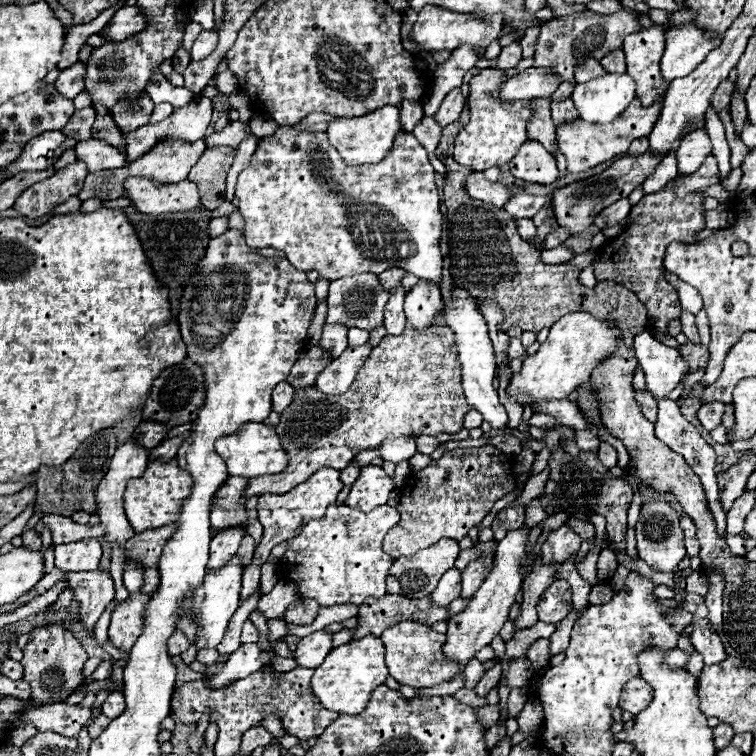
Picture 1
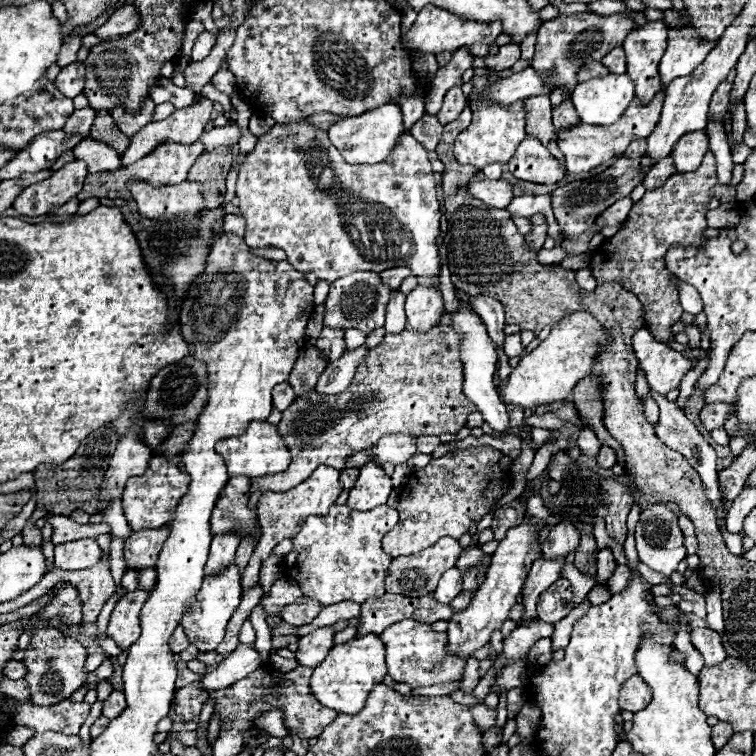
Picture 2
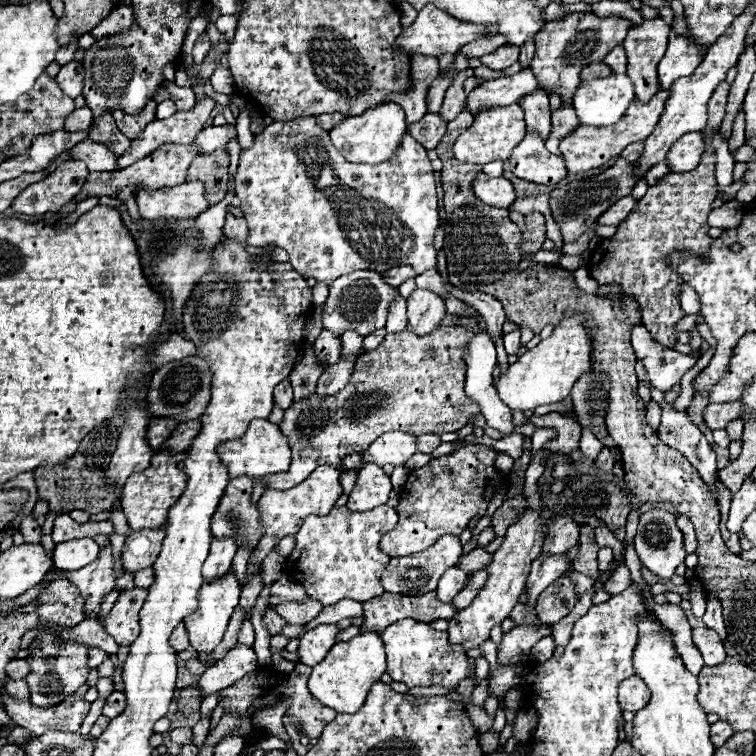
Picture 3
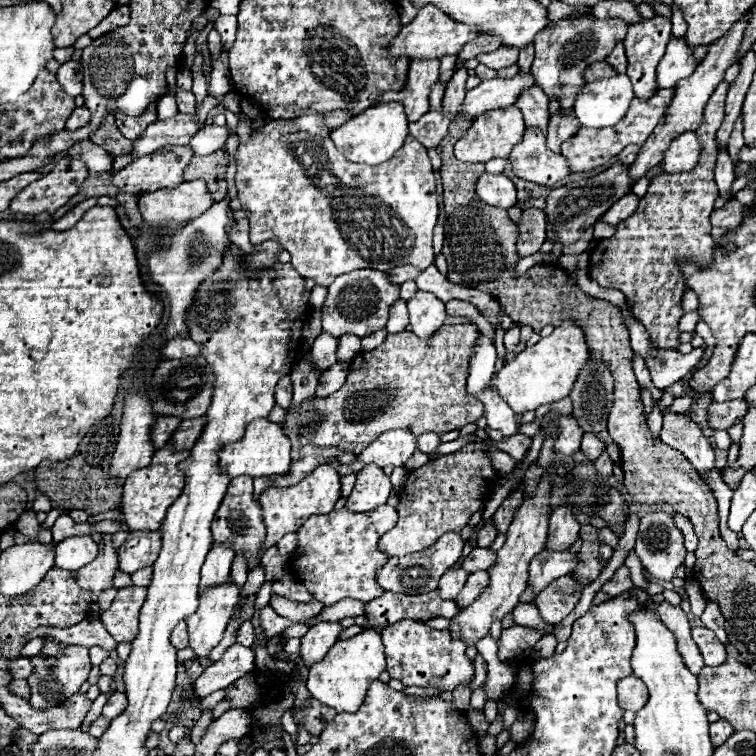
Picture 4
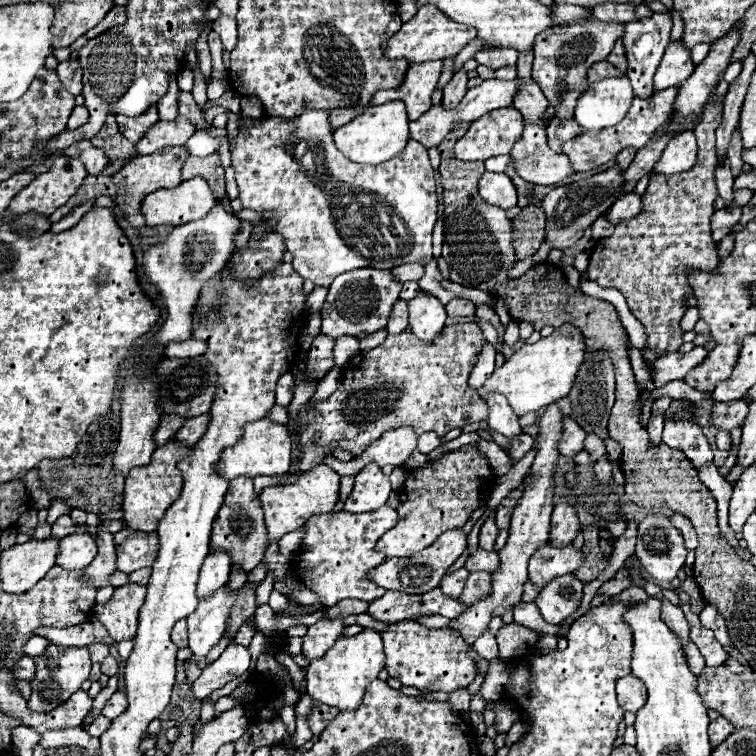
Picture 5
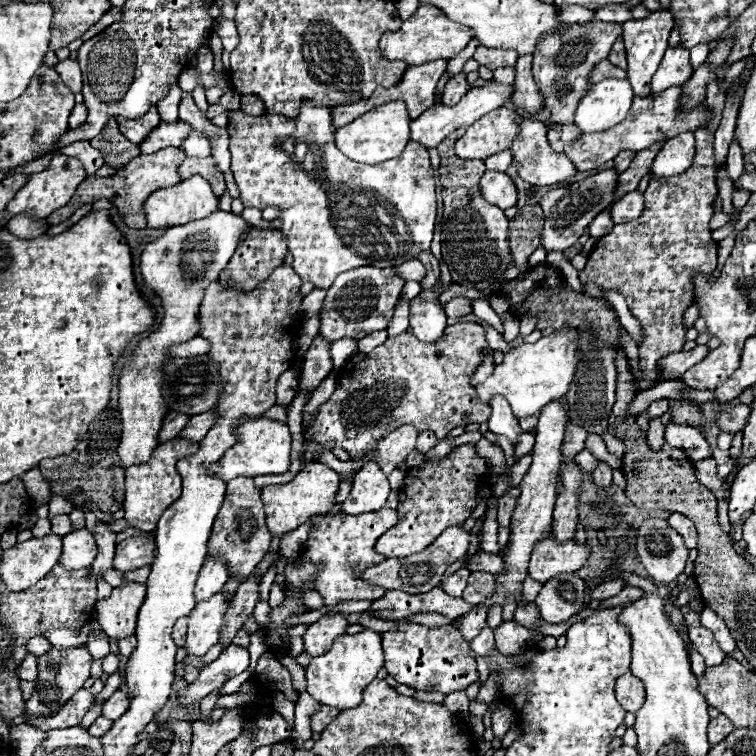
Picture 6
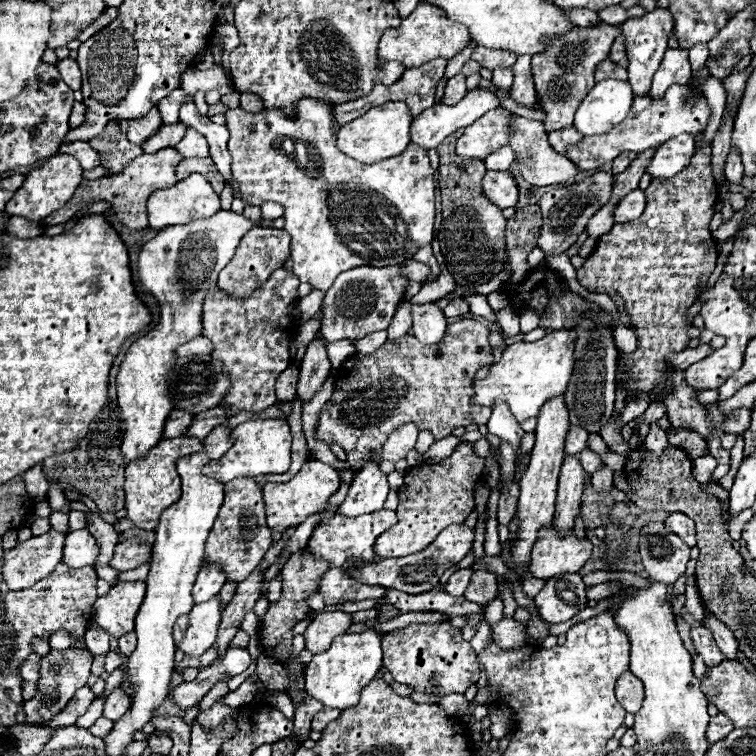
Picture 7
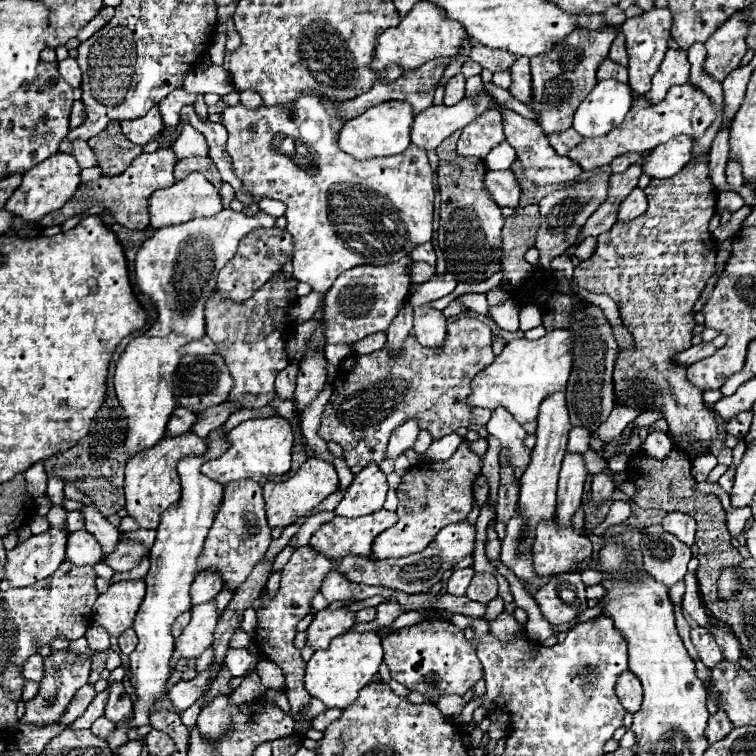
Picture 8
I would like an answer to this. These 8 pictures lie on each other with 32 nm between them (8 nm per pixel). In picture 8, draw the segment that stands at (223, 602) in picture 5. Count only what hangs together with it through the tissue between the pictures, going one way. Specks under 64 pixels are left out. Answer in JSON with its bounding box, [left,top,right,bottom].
[176,602,220,658]

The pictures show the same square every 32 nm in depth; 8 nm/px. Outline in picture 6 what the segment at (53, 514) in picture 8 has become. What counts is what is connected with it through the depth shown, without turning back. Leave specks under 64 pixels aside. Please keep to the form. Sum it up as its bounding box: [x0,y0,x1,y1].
[52,514,76,536]

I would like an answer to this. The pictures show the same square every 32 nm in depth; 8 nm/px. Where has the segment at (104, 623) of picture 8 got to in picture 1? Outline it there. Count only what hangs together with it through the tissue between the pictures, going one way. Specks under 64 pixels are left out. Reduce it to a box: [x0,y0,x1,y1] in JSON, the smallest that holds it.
[108,592,150,652]

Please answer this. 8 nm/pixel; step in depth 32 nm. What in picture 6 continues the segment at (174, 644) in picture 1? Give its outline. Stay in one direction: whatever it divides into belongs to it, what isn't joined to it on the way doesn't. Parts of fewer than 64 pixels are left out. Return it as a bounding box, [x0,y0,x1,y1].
[172,618,186,648]

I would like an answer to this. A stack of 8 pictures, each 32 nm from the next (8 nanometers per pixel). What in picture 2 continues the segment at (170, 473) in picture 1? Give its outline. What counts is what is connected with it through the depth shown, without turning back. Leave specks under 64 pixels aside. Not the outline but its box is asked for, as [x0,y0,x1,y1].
[122,456,190,532]

